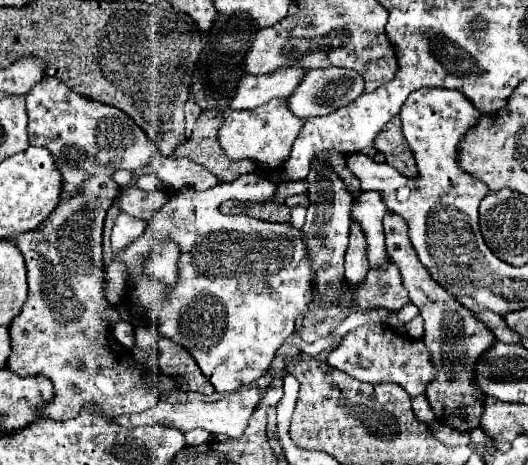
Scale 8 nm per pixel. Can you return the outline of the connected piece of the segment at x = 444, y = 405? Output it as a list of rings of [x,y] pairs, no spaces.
[[[389,211],[383,219],[383,227],[387,253],[397,263],[411,301],[421,311],[421,317],[425,321],[423,341],[431,351],[433,363],[437,367],[437,377],[427,385],[427,399],[439,421],[449,423],[459,431],[471,431],[479,425],[485,399],[475,383],[475,361],[483,355],[483,351],[487,351],[487,347],[491,347],[491,343],[495,345],[495,337],[485,327],[485,323],[475,317],[475,313],[461,307],[451,293],[447,293],[429,277],[427,269],[419,263],[415,249],[411,247],[411,241],[407,237],[407,225],[397,213]]]

